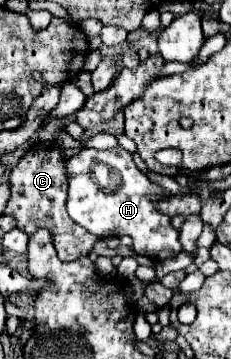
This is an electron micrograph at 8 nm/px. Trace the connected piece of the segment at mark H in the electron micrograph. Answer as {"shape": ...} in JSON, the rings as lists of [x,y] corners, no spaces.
{"shape":[[[116,146],[110,150],[82,148],[76,156],[66,160],[68,170],[68,214],[70,218],[100,238],[114,238],[128,234],[134,252],[152,260],[174,258],[182,252],[180,230],[170,222],[170,216],[154,210],[154,198],[162,198],[166,188],[152,182],[146,172],[140,172],[132,154]]]}

